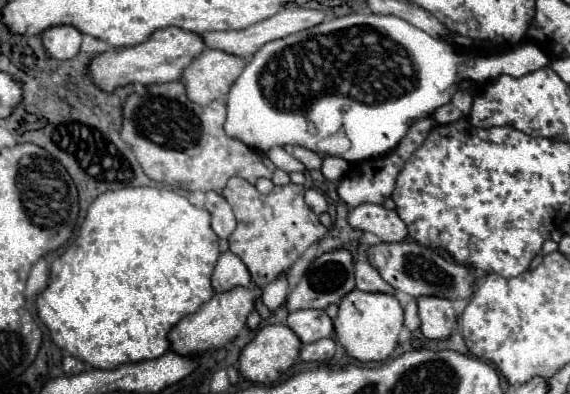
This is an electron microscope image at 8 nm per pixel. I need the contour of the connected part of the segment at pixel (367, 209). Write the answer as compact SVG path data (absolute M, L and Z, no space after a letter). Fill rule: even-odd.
M379 204L355 206L351 208L347 220L357 230L377 234L383 242L401 242L407 238L405 222L397 216L397 212L385 210Z

